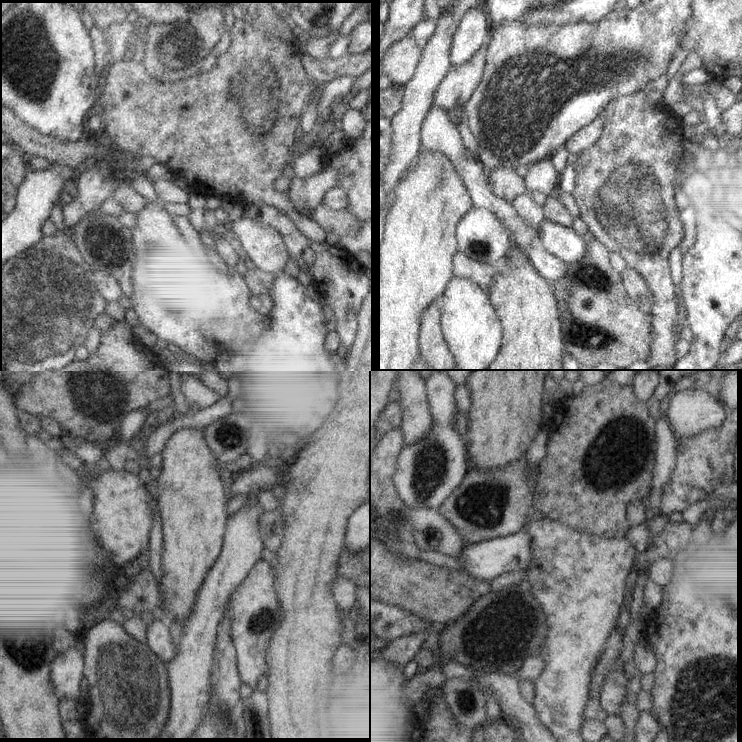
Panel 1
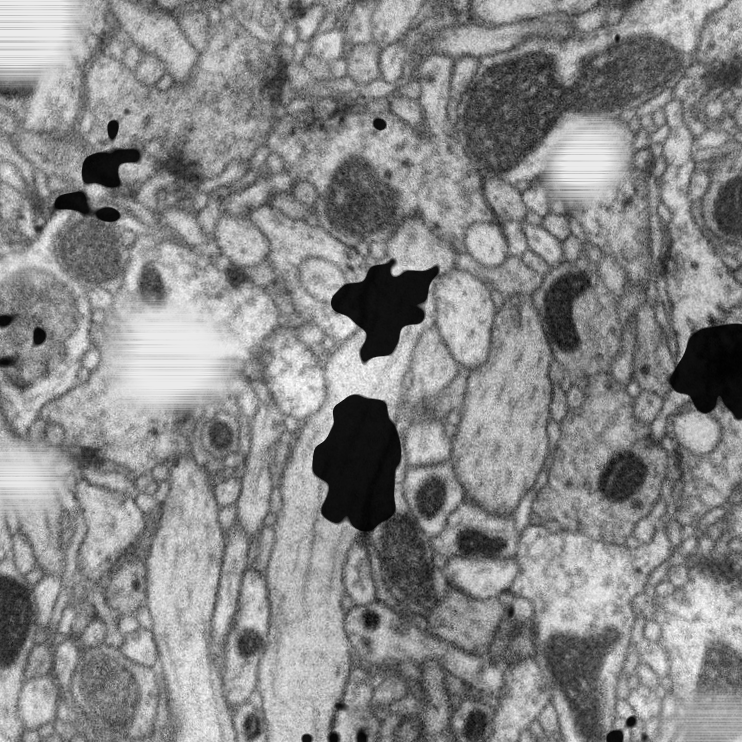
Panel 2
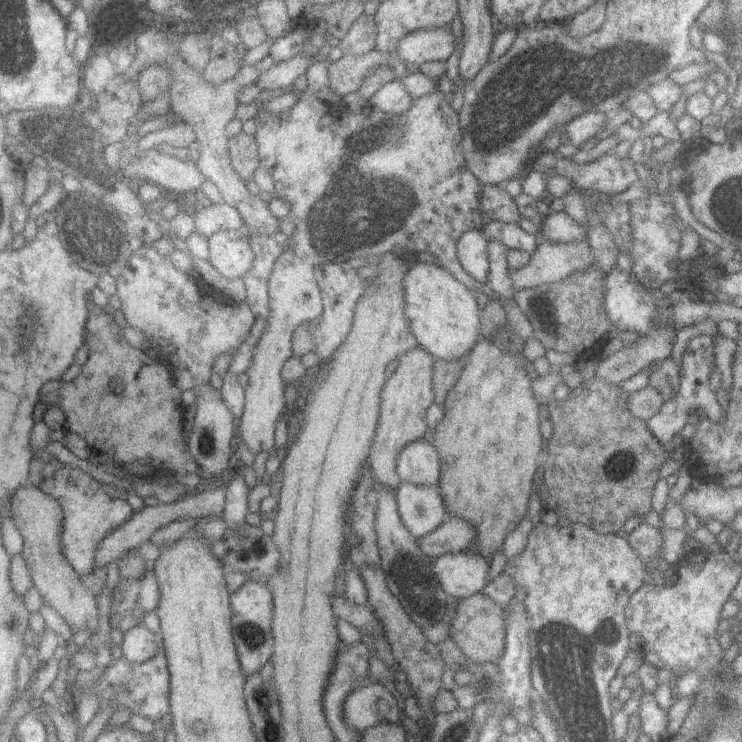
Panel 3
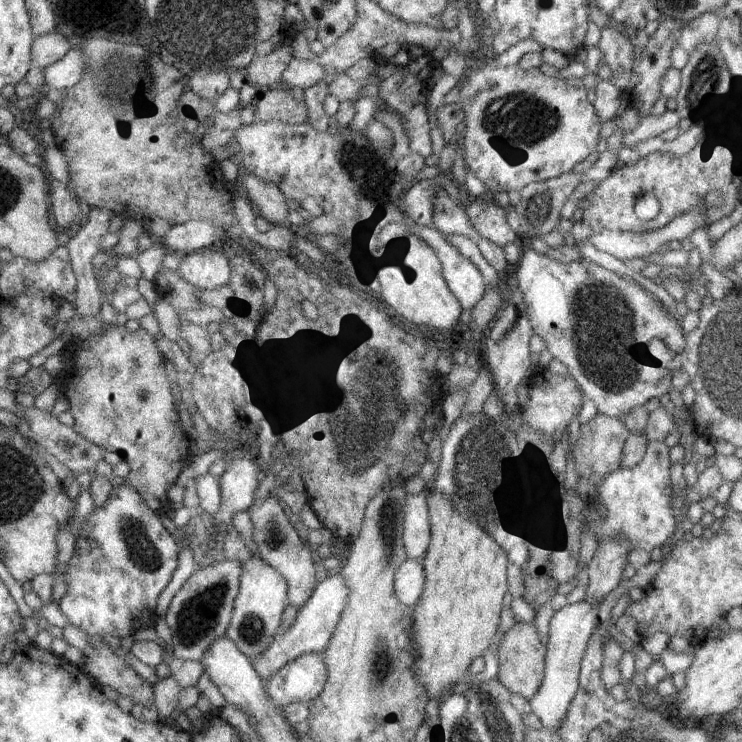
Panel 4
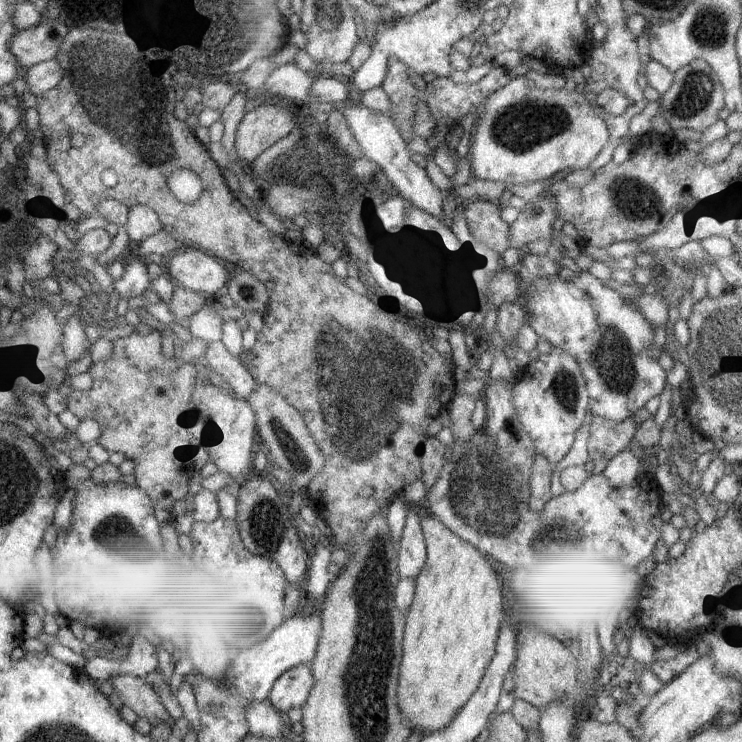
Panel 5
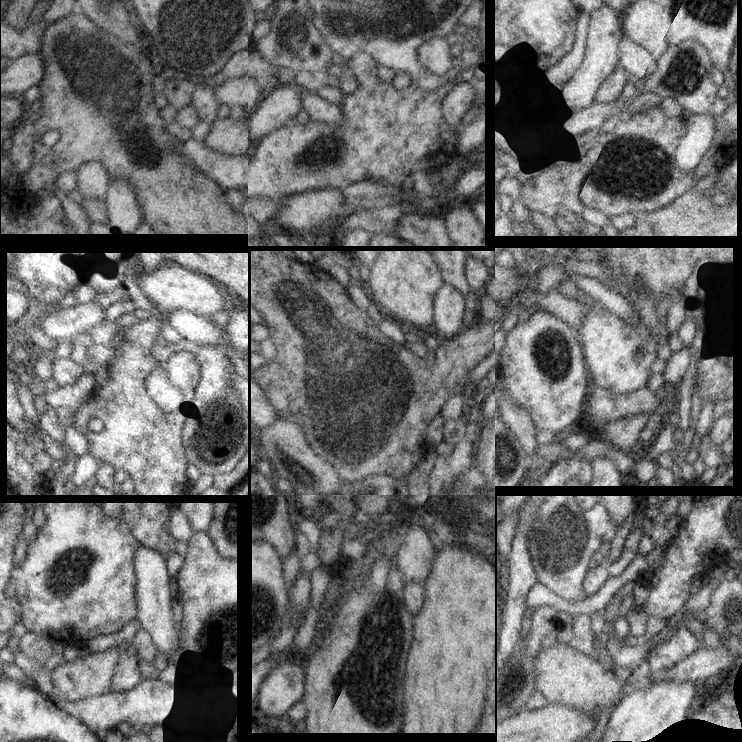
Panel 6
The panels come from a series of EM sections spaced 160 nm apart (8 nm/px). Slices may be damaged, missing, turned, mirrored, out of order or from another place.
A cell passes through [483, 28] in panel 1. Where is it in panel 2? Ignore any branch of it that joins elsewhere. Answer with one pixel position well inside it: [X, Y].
[366, 168]

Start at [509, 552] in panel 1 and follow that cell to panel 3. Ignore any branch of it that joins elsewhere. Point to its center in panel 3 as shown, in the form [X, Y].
[460, 575]

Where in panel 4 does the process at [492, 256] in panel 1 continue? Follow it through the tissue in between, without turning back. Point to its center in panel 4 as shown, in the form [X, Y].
[466, 282]

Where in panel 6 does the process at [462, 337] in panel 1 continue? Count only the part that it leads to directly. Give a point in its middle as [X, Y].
[402, 280]

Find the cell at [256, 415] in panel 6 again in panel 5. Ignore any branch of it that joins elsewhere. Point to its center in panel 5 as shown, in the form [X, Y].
[235, 377]

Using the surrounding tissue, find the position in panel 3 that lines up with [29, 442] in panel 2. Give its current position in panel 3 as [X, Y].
[27, 435]

